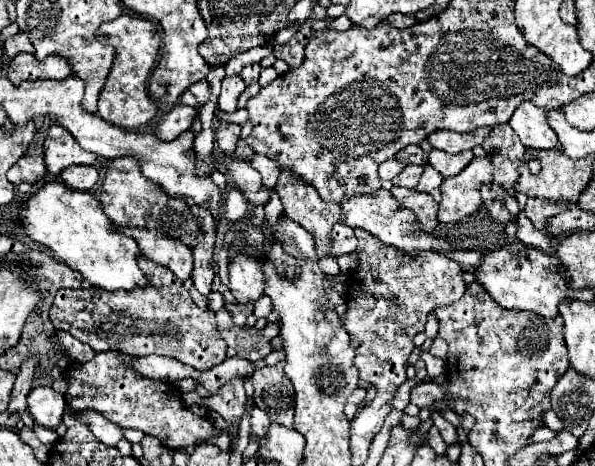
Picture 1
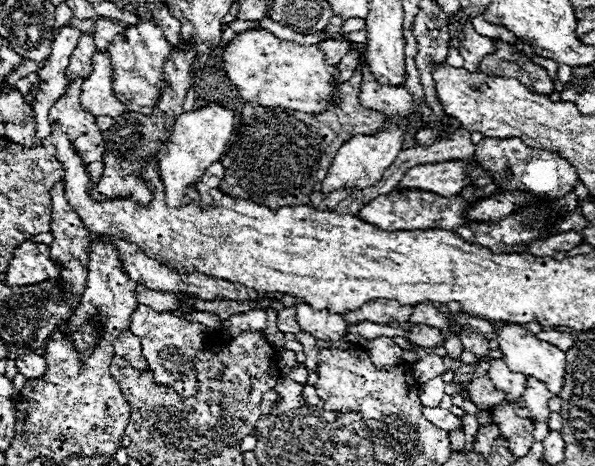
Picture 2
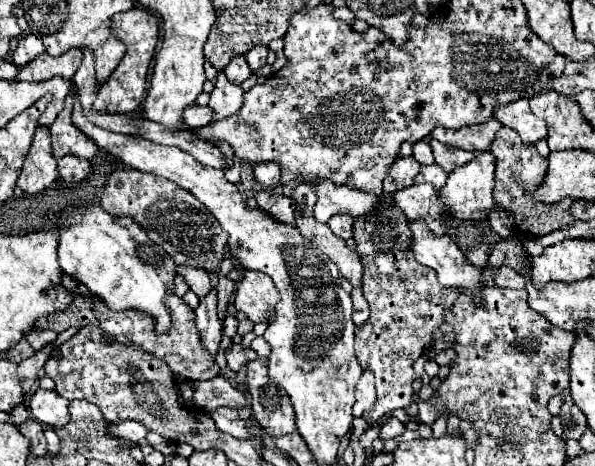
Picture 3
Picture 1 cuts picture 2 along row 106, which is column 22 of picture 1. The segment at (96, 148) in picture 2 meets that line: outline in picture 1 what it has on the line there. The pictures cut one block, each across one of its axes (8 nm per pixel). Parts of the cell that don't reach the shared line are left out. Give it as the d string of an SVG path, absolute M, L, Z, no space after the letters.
M16 54L8 64L8 80L20 86L24 80L64 80L72 76L70 62L62 56L48 56L38 60L34 54Z

